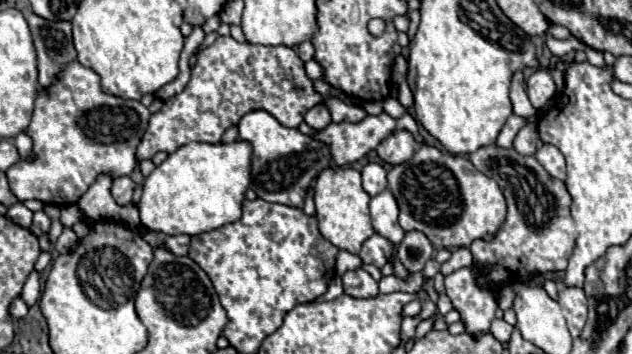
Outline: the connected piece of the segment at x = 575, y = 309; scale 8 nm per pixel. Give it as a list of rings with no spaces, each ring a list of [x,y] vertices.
[[[560,288],[560,298],[558,304],[564,308],[566,314],[566,324],[572,334],[572,338],[578,338],[586,324],[586,296],[584,290],[580,288]]]

